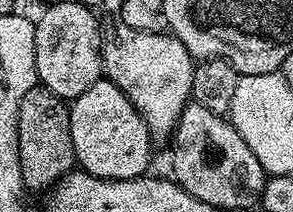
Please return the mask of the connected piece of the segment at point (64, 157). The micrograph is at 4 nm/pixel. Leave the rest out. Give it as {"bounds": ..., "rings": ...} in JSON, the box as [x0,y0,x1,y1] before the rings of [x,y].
{"bounds":[18,85,76,192],"rings":[[[36,85],[28,89],[28,93],[24,93],[18,110],[18,152],[22,186],[27,192],[49,192],[54,184],[75,170],[76,160],[67,100],[41,85]]]}

